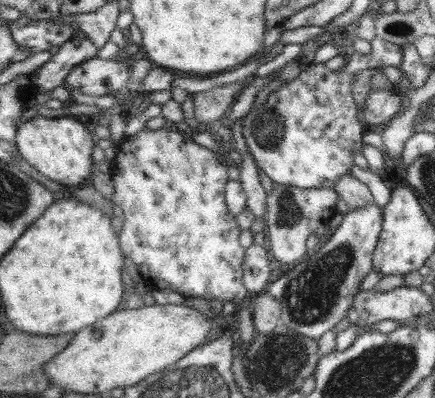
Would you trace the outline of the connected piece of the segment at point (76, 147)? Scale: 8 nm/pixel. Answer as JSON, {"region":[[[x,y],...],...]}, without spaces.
{"region":[[[67,115],[57,118],[36,116],[20,123],[16,134],[16,147],[20,155],[42,175],[64,186],[77,189],[78,184],[96,170],[92,161],[96,139],[79,121]]]}

